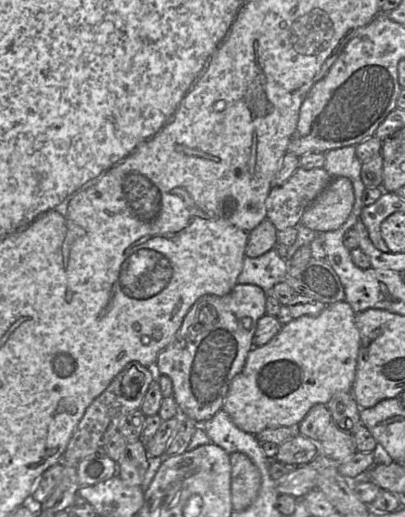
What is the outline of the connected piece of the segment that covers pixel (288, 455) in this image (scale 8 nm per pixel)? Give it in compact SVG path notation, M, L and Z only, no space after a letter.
M298 433L278 446L275 461L298 467L311 462L319 453L318 443Z

